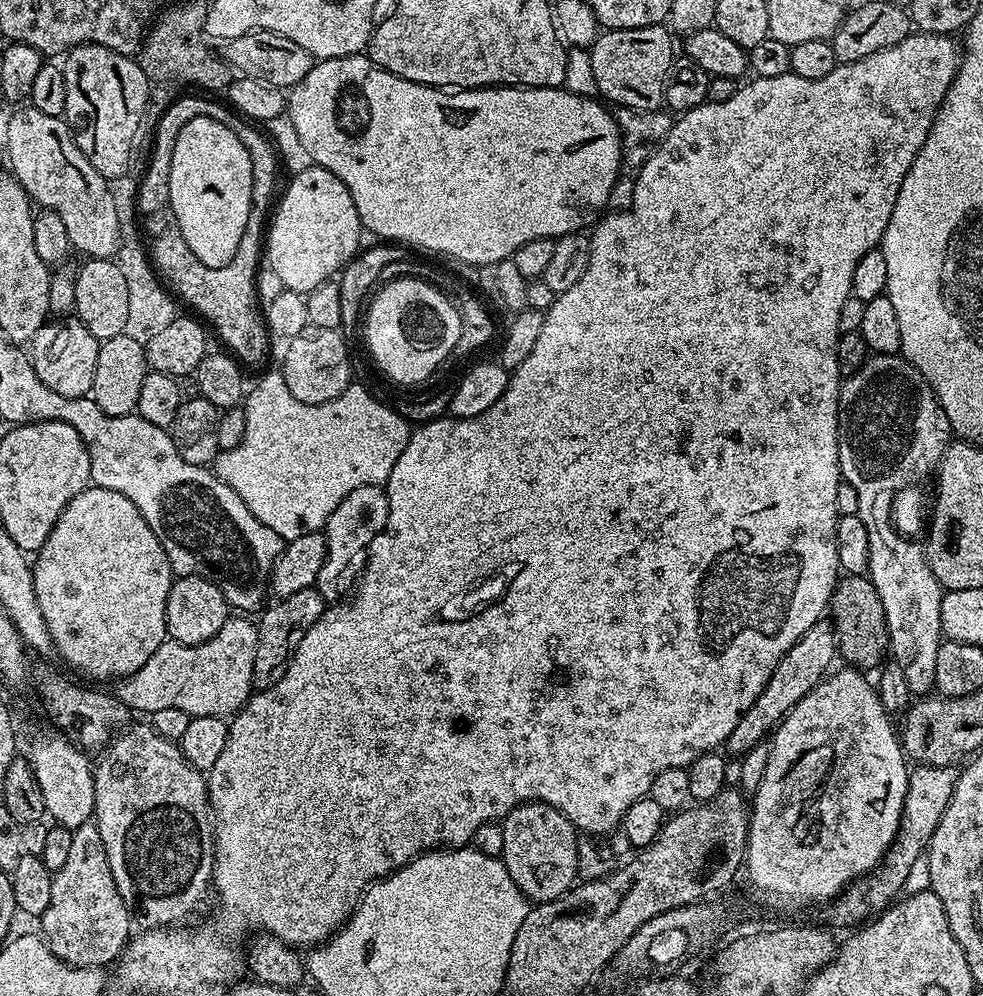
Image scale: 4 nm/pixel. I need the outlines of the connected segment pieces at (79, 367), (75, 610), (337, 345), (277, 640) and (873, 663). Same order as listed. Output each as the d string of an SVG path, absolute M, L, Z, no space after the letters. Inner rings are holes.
M52 318L40 327L30 342L30 359L38 378L50 390L63 396L88 396L94 382L94 366L98 366L98 350L101 341L86 330L81 320Z
M83 488L62 510L50 538L35 553L31 565L34 594L42 606L42 618L50 630L52 647L72 668L92 680L119 681L146 666L146 658L162 646L168 636L166 598L172 589L174 573L162 550L162 542L150 530L146 518L122 494L109 488Z
M316 330L311 334L296 336L287 341L288 349L284 352L282 371L286 386L290 386L290 394L294 394L298 402L321 404L341 396L348 385L353 383L354 376L352 364L348 361L348 344L339 331Z
M310 587L306 590L277 599L257 621L258 647L254 656L253 685L260 690L269 688L285 673L298 642L304 637L304 632L321 617L326 607L326 598L319 589Z
M841 575L832 592L830 619L836 630L836 646L843 663L857 670L879 669L885 663L889 651L886 614L867 575ZM885 656L885 657L884 657Z

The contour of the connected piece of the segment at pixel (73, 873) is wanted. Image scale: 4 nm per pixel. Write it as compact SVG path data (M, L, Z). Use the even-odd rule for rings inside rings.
M94 822L78 826L72 834L67 862L52 877L50 906L38 920L48 949L72 968L107 969L108 963L119 961L130 939L131 919L127 902L118 894L98 826Z

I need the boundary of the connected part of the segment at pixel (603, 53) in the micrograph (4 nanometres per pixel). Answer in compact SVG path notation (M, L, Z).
M658 24L601 31L590 45L597 93L605 101L613 100L613 105L632 108L636 112L663 109L664 87L674 63L672 39L673 33Z

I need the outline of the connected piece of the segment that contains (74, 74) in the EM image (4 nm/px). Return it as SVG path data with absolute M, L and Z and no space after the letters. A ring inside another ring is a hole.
M80 44L63 57L66 100L63 119L72 130L76 145L90 166L112 182L128 168L132 143L140 132L140 119L148 104L150 81L132 56L123 56L106 46Z

